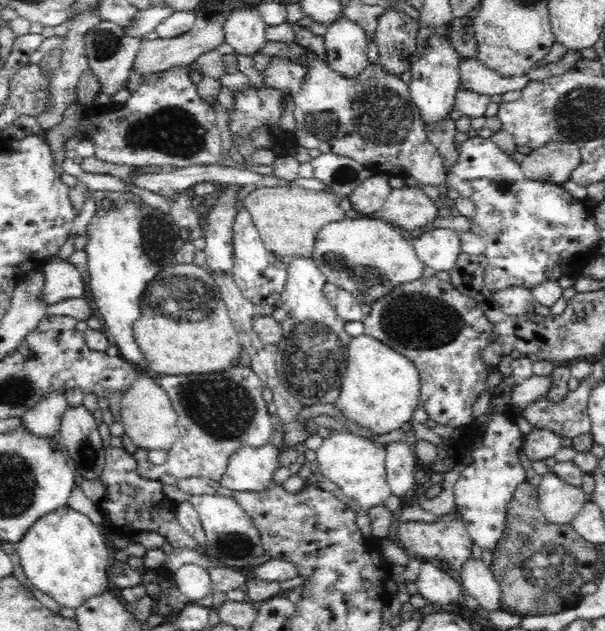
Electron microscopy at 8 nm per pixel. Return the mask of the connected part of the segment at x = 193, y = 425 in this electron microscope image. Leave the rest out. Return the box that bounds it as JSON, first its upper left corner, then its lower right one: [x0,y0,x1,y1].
[138,365,274,482]

